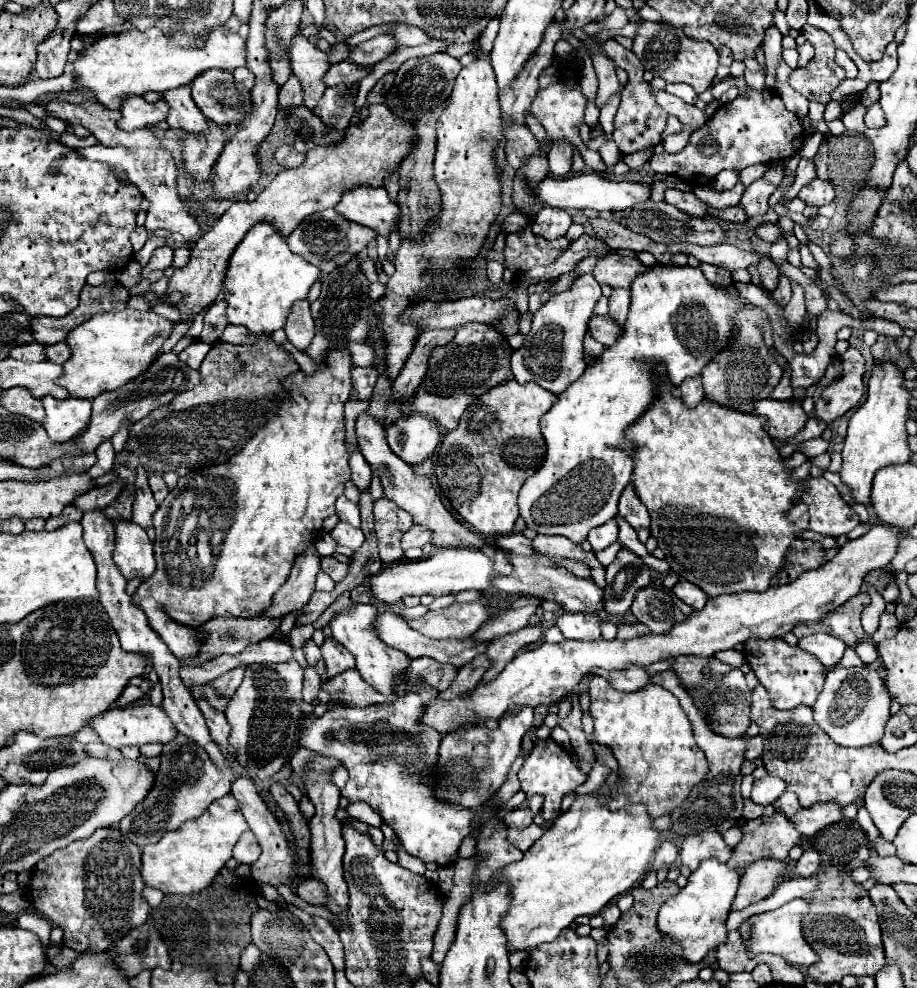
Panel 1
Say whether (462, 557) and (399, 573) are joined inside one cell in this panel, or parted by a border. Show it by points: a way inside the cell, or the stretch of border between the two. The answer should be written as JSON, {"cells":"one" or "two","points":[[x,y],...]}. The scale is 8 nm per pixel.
{"cells":"one","points":[[431,569]]}

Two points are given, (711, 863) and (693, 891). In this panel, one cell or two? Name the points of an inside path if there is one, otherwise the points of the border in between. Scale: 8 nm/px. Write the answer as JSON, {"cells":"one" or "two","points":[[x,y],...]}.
{"cells":"one","points":[[700,877]]}

